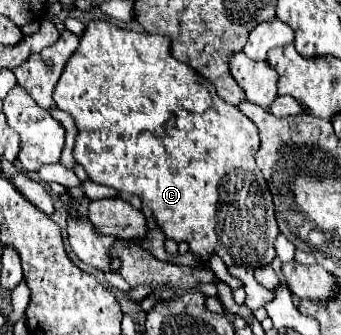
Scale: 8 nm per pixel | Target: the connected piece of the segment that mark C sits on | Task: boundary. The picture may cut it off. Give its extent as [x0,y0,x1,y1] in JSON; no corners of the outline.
[53,21,279,269]

